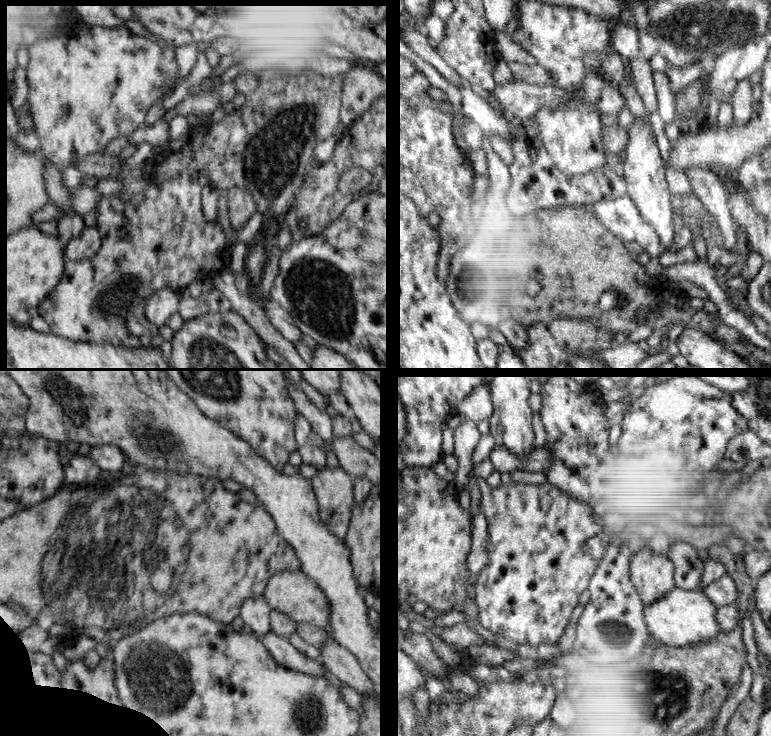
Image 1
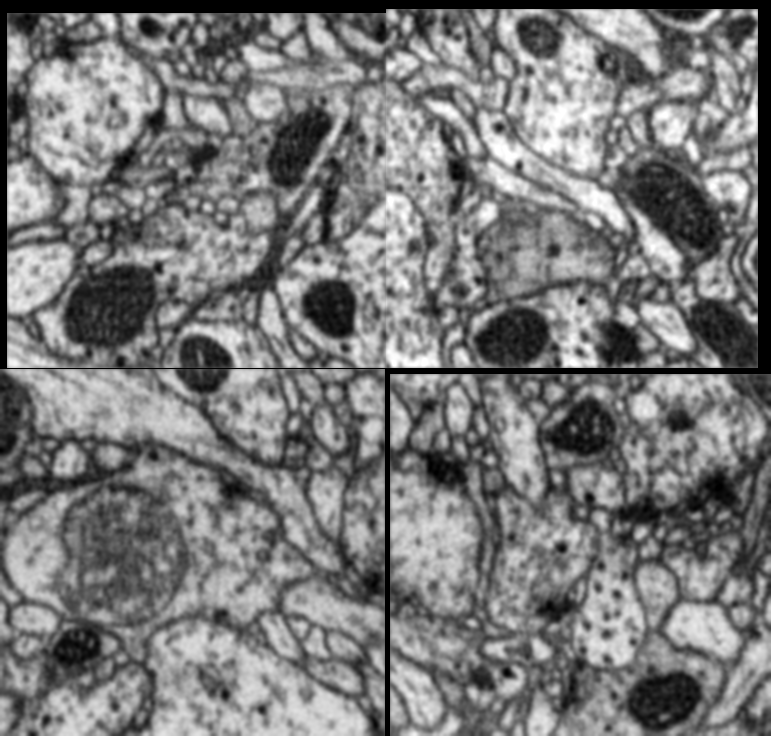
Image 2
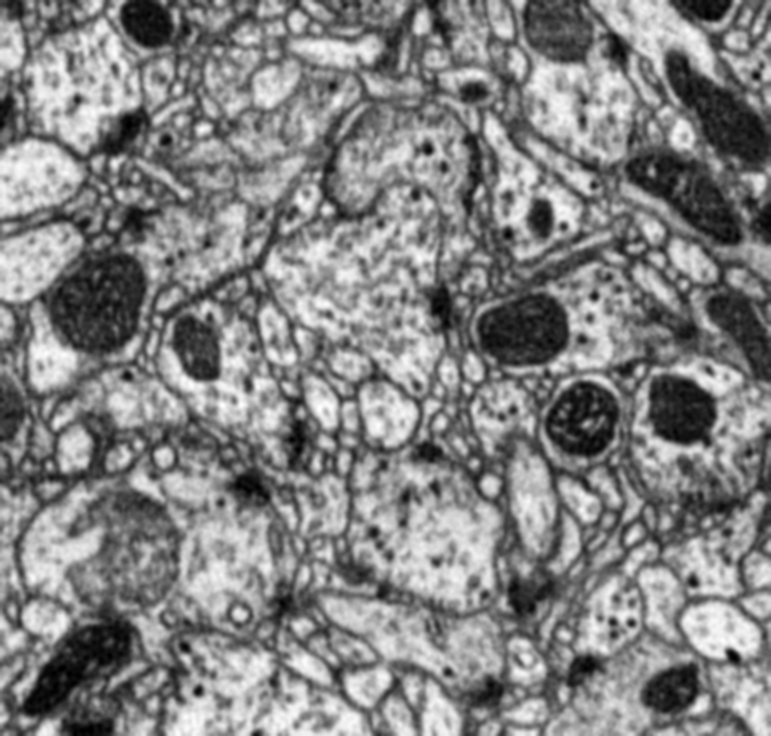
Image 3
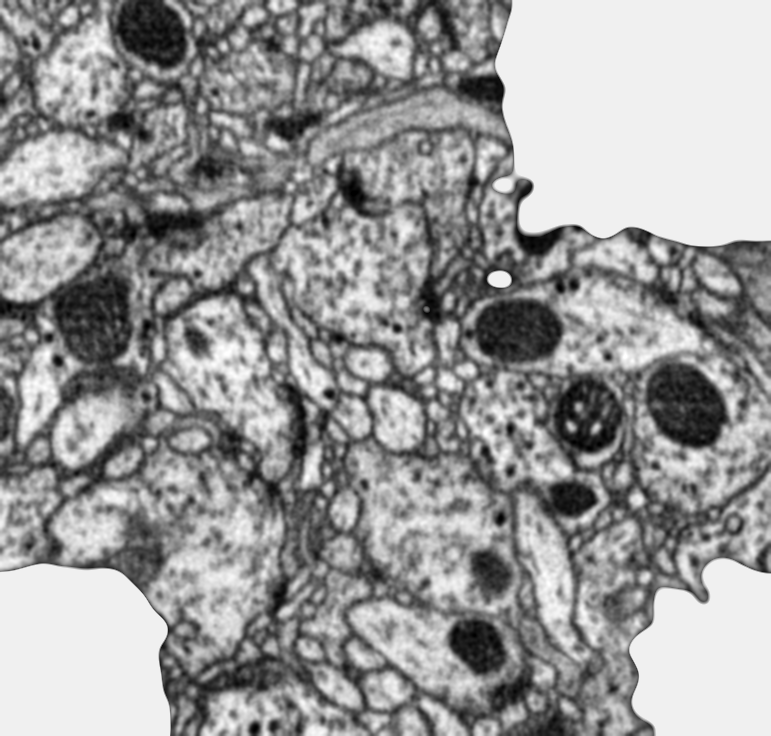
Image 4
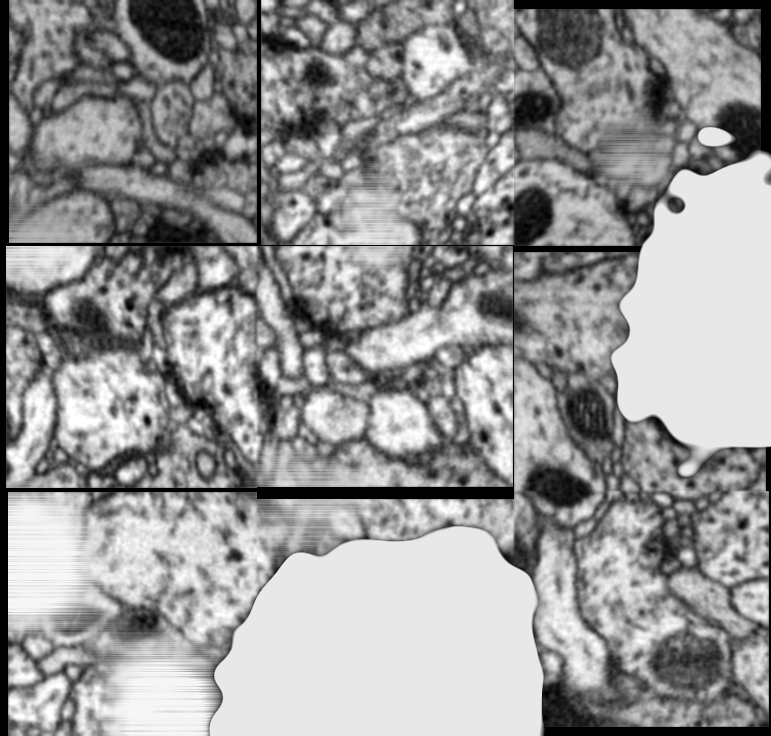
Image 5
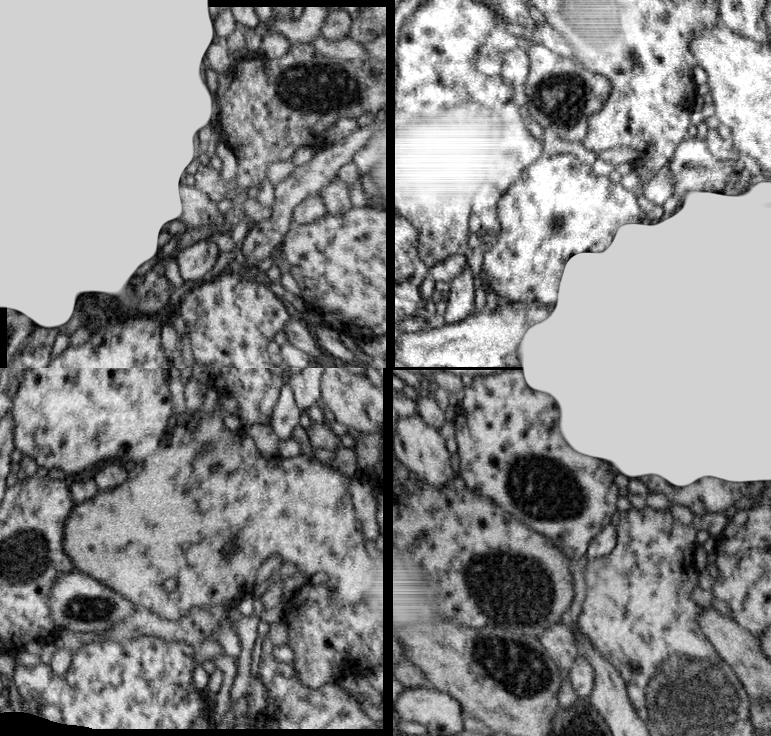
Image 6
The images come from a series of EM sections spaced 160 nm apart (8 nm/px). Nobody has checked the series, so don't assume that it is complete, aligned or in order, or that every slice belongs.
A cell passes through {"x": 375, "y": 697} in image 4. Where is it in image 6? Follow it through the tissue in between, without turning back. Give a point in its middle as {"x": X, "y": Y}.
{"x": 422, "y": 705}

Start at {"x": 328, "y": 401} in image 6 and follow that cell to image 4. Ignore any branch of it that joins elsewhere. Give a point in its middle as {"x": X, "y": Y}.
{"x": 353, "y": 414}

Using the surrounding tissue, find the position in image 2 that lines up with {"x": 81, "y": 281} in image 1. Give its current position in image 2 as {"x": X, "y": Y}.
{"x": 80, "y": 289}

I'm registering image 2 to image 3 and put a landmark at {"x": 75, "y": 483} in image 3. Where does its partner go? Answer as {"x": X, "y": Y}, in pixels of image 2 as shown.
{"x": 74, "y": 483}

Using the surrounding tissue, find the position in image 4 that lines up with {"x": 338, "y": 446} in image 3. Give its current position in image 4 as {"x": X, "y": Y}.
{"x": 338, "y": 446}

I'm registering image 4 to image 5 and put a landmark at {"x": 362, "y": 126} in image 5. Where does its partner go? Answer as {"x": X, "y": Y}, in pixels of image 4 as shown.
{"x": 353, "y": 119}

